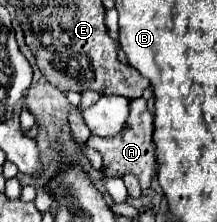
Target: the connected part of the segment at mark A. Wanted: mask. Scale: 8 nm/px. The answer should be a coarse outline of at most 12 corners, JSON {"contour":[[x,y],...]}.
{"contour":[[144,97],[114,137],[88,139],[106,177],[134,173],[142,189],[156,171],[154,117]]}

